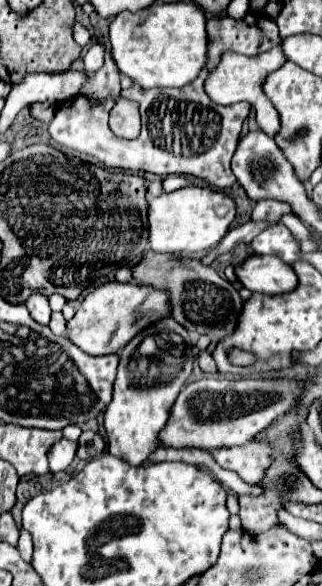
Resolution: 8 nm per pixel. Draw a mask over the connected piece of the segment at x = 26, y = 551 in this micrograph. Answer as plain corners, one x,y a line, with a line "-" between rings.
21,529
21,537
19,537
19,545
17,545
17,551
21,553
21,557
31,563
31,555
33,555
33,545
31,545
31,537
27,535
25,529

